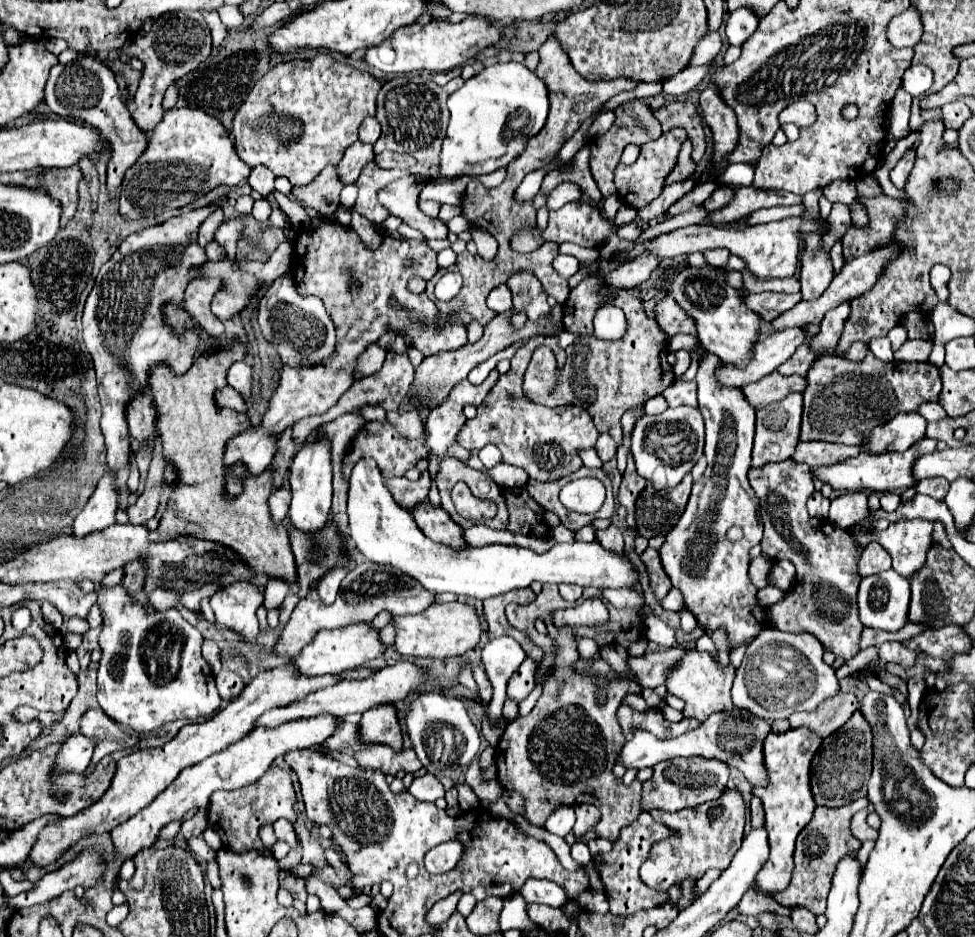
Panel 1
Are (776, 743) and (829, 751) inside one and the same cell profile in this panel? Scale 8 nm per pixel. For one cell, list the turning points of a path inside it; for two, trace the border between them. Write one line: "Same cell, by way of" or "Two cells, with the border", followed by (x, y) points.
Two cells, with the border (817, 806), (810, 778), (811, 771), (813, 770), (813, 759), (818, 753), (820, 746), (822, 746), (823, 739)

